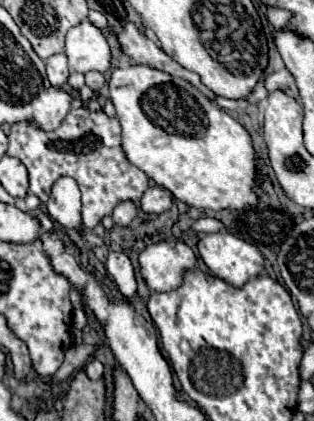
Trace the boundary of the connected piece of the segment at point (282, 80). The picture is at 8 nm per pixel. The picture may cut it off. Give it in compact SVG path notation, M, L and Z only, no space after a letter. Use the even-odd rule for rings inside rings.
M282 68L282 70L278 70L278 72L268 74L268 76L266 76L266 80L264 80L264 86L266 86L266 90L268 90L268 92L282 90L282 92L290 94L292 98L298 98L298 88L294 86L294 78L292 78L292 74L290 74L286 68Z

